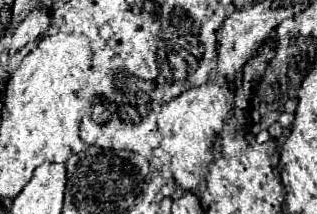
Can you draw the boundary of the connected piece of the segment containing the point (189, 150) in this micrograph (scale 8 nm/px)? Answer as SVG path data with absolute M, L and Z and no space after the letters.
M213 83L187 89L185 93L179 93L177 97L171 97L161 105L157 115L157 127L163 137L161 147L171 155L171 173L175 183L185 191L193 191L195 185L207 173L211 161L209 147L213 141L213 129L221 129L225 117L227 117L225 91Z

